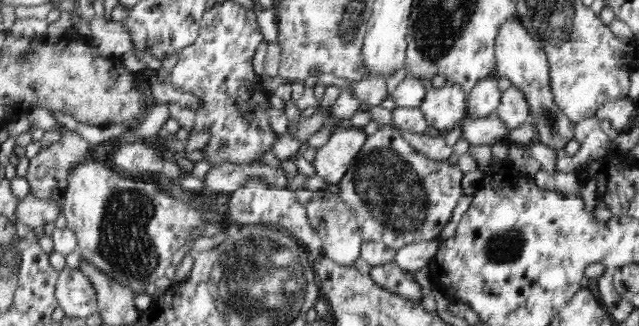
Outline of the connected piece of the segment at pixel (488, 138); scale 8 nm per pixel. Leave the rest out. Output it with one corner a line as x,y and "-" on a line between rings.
494,113
483,119
464,118
460,123
460,137
470,146
490,145
507,140
509,131

